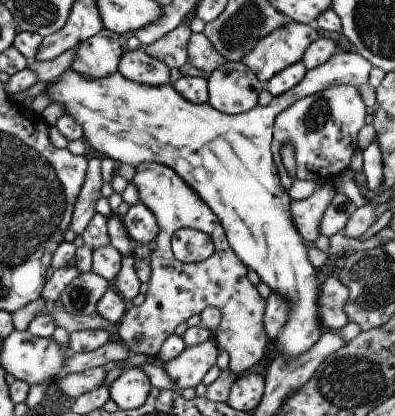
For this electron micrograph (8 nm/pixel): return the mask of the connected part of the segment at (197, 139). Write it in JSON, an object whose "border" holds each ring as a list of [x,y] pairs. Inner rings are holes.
{"border":[[[356,52],[334,53],[324,64],[305,72],[305,77],[284,94],[272,97],[268,106],[256,105],[245,113],[227,115],[206,103],[191,103],[182,98],[168,83],[150,86],[128,80],[118,71],[107,77],[90,79],[72,69],[64,71],[55,81],[48,83],[45,94],[50,103],[58,103],[80,126],[84,140],[102,156],[112,158],[122,165],[135,167],[143,162],[155,162],[171,168],[218,218],[225,237],[234,254],[247,269],[256,271],[259,280],[267,284],[271,292],[277,292],[289,304],[288,318],[274,340],[276,354],[299,355],[306,352],[318,340],[323,328],[317,319],[317,292],[322,282],[316,268],[306,258],[308,248],[290,220],[291,199],[281,187],[270,152],[274,117],[302,97],[319,93],[336,85],[352,85],[360,88],[368,82],[371,64]]]}

